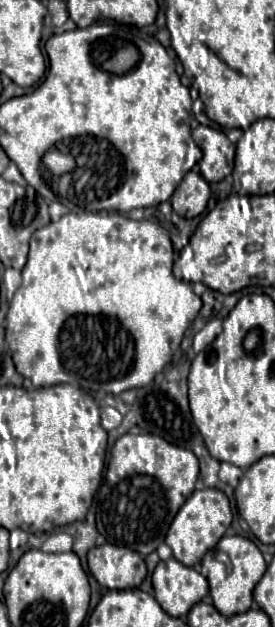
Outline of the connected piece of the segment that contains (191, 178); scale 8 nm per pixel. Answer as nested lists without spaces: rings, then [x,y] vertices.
[[[190,171],[188,175],[184,175],[180,185],[176,187],[170,201],[172,201],[172,207],[178,215],[198,217],[206,209],[208,199],[210,199],[208,181],[200,173]]]

